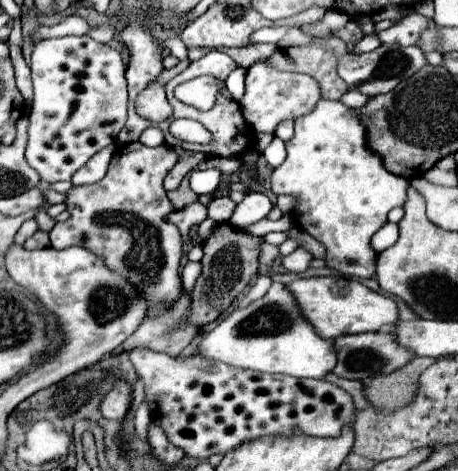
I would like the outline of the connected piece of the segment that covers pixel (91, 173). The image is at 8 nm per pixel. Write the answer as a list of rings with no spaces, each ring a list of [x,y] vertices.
[[[110,144],[110,146],[102,148],[98,154],[94,154],[94,156],[92,156],[92,158],[90,158],[90,160],[88,160],[88,162],[86,162],[86,164],[84,164],[76,174],[74,174],[72,182],[74,182],[76,186],[98,182],[98,180],[102,178],[102,174],[106,174],[114,150],[116,150],[116,146]]]

